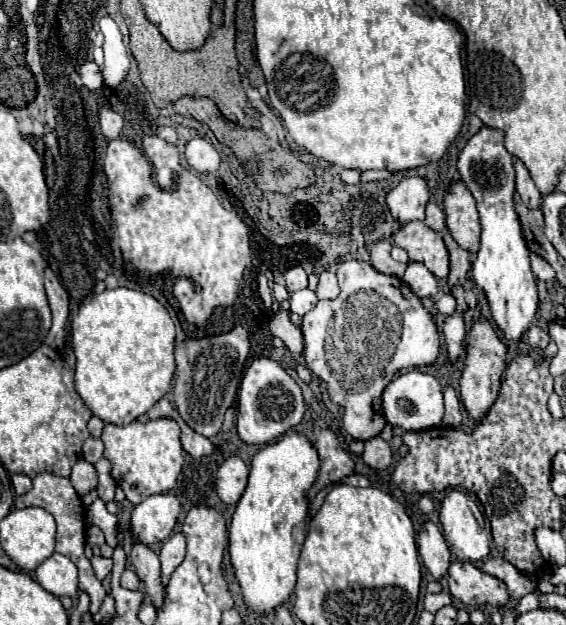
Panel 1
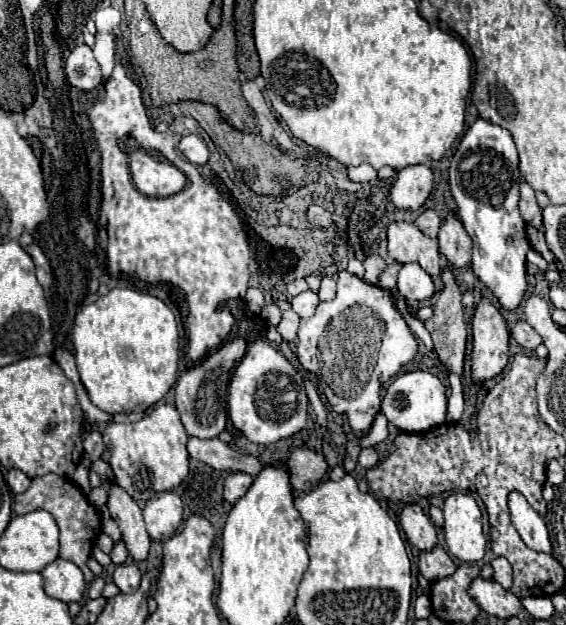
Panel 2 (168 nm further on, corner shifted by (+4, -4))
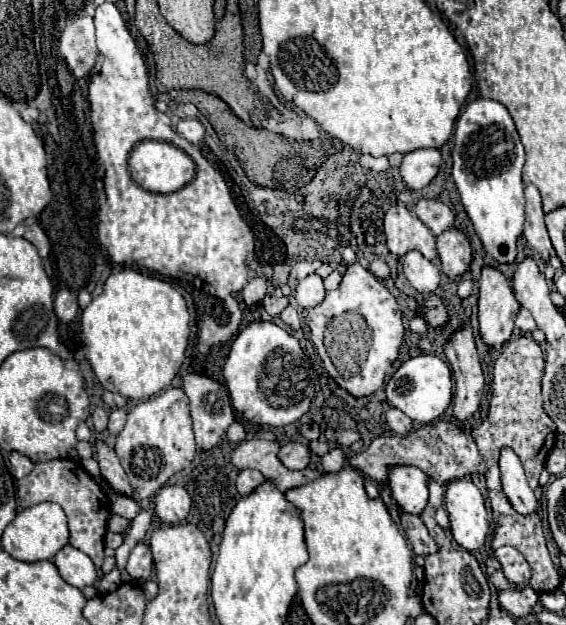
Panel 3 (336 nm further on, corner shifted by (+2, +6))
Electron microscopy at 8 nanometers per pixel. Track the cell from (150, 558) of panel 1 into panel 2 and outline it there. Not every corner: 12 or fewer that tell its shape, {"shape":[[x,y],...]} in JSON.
{"shape":[[110,484],[108,510],[136,562],[146,560],[150,536],[142,508]]}

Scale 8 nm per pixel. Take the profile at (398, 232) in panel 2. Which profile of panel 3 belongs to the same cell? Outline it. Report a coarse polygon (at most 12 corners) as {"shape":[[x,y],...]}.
{"shape":[[404,204],[386,210],[388,250],[438,258],[436,236]]}

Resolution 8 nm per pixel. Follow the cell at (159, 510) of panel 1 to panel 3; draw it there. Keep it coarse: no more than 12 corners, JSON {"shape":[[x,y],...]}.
{"shape":[[178,484],[154,496],[160,522],[178,524],[190,512],[190,496]]}

